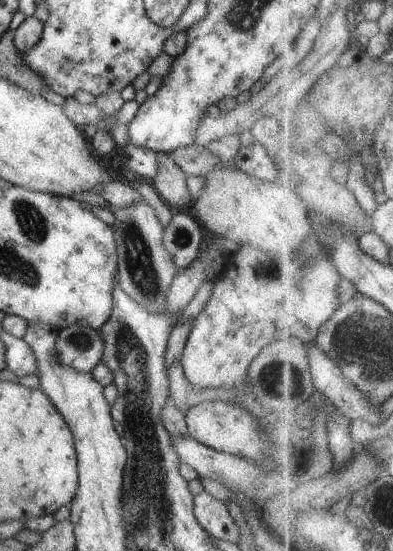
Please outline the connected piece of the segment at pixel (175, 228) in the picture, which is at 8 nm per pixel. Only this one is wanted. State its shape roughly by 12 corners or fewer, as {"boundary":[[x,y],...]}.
{"boundary":[[174,210],[163,245],[178,271],[189,267],[203,241],[191,212]]}

